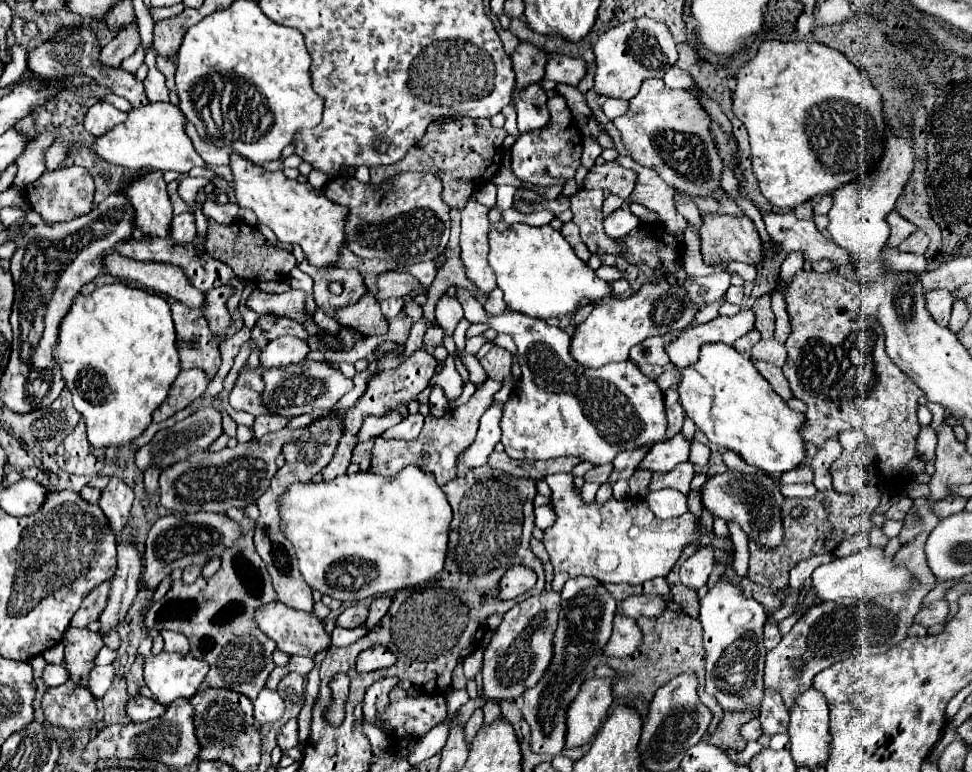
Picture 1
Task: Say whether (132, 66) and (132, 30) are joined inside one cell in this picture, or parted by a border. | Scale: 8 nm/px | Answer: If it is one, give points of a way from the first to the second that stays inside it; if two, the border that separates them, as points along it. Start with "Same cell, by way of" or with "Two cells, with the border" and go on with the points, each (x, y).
Two cells, with the border (120, 67), (122, 62), (129, 58), (130, 56), (132, 56), (134, 52), (138, 49), (138, 47), (141, 46)

